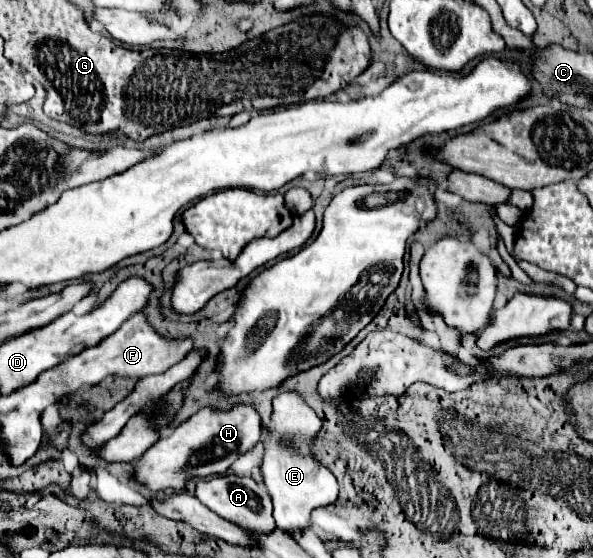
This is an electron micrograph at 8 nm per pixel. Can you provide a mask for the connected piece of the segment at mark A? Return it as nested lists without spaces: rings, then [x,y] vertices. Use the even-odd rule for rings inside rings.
[[[223,475],[209,481],[197,483],[197,499],[209,507],[213,513],[221,515],[223,519],[229,519],[231,523],[239,523],[245,529],[255,529],[261,533],[269,533],[275,529],[273,519],[273,505],[269,493],[257,485],[251,477],[239,477],[239,475]]]

